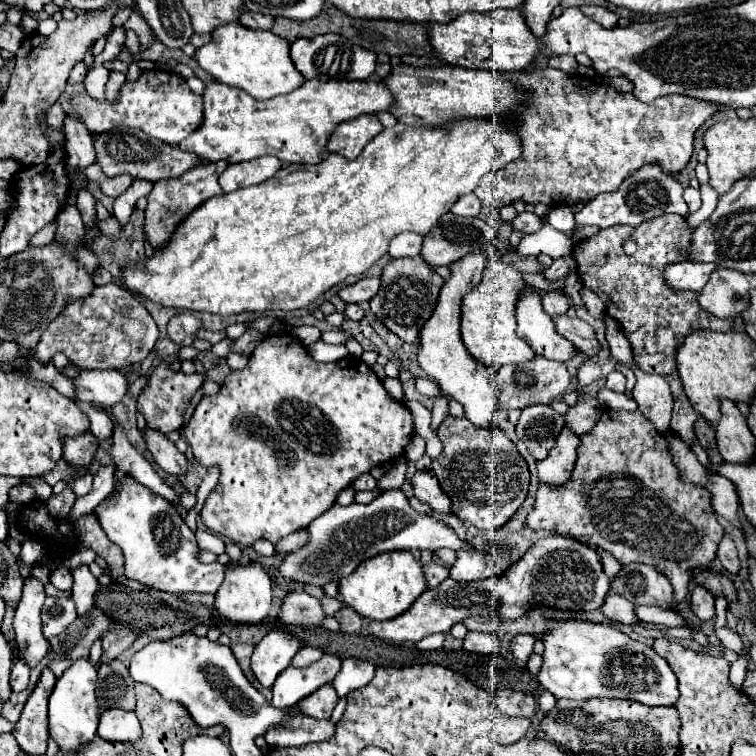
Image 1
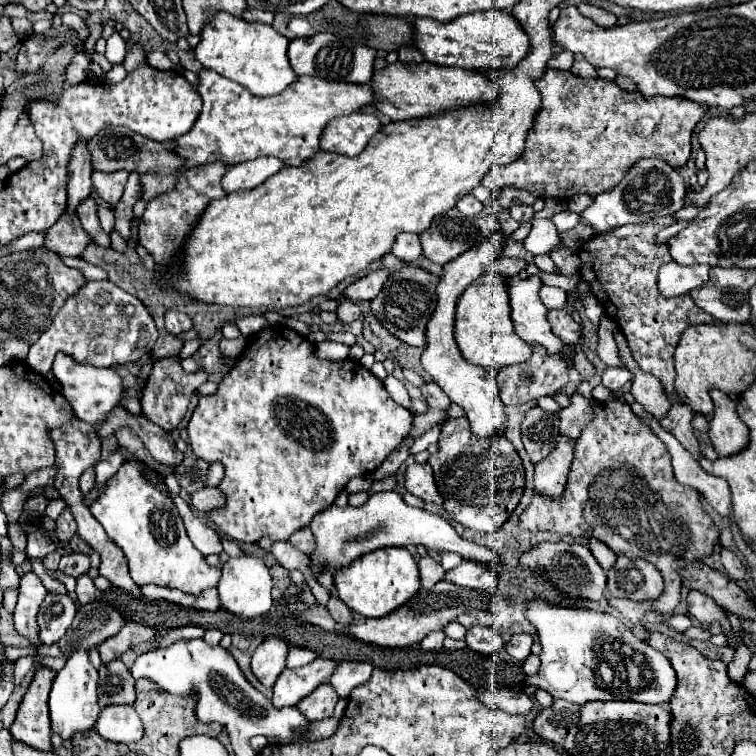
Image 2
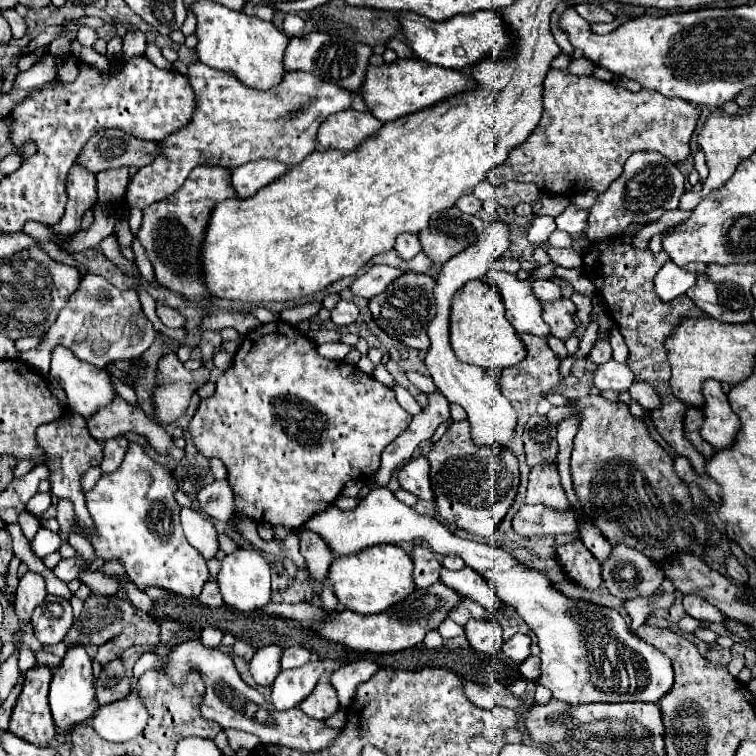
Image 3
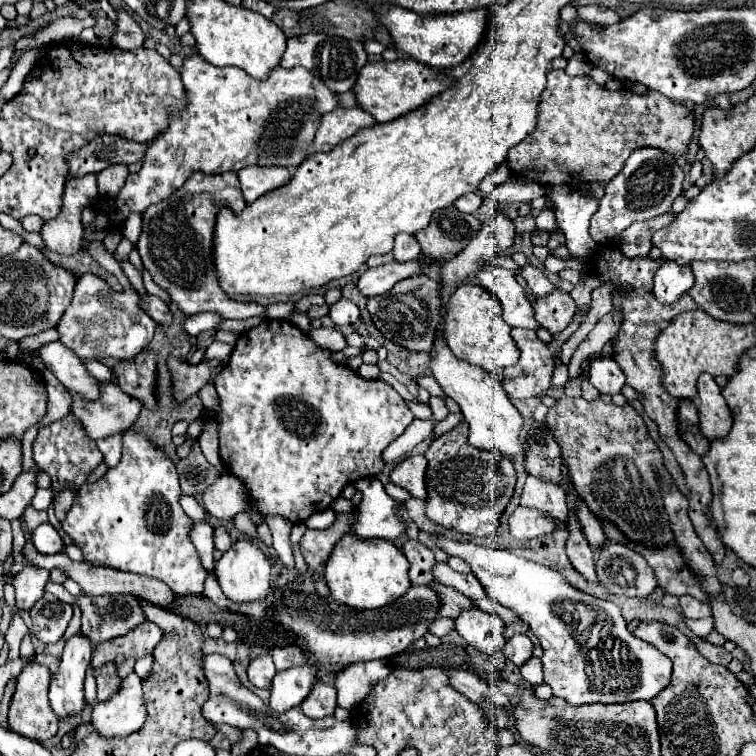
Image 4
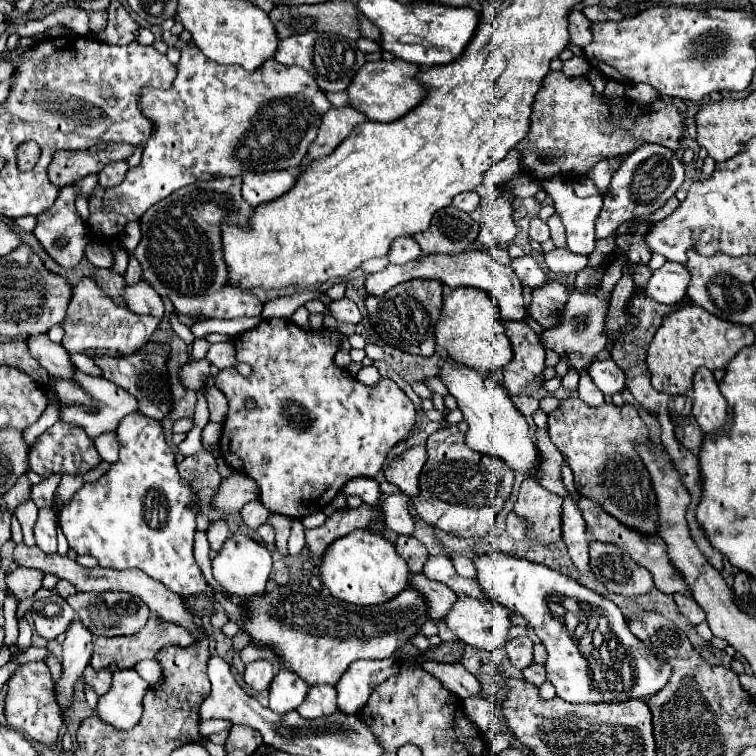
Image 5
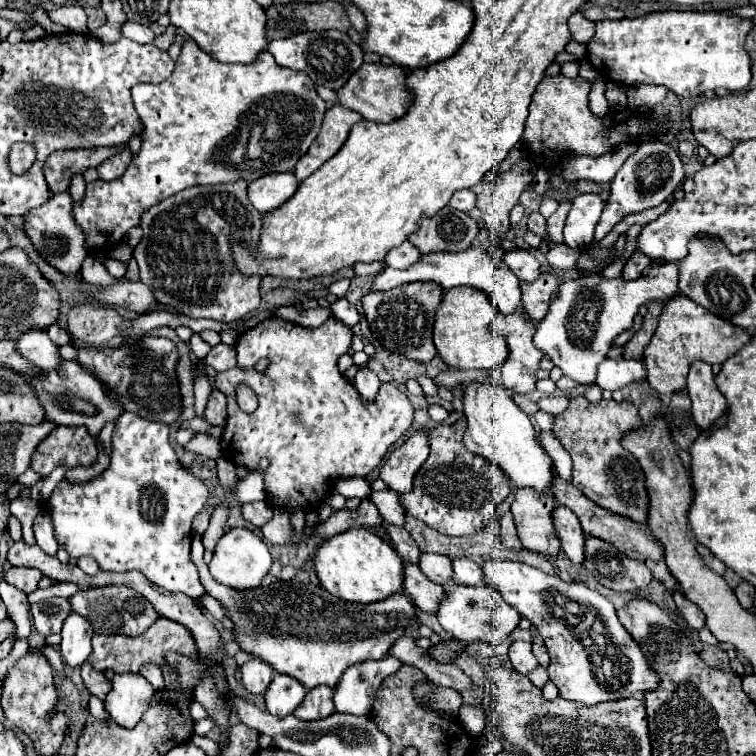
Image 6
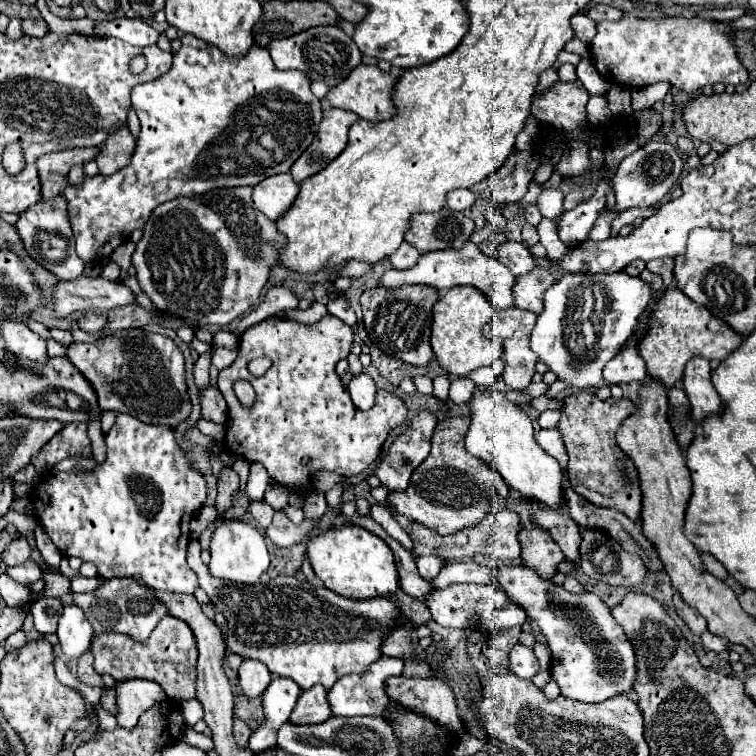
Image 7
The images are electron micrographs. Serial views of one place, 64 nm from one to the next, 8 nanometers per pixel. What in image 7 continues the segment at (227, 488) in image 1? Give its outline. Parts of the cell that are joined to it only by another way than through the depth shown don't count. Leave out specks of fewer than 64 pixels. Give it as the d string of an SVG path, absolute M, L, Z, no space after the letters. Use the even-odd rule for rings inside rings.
M332 314L314 324L272 316L240 336L238 358L220 372L218 390L228 402L224 446L238 458L262 462L270 478L284 486L310 486L310 472L330 470L344 478L364 472L378 458L390 430L404 424L406 406L392 392L380 390L372 410L360 412L348 400L334 366L350 354L352 328ZM266 356L272 360L264 376L252 376L246 364ZM234 380L246 380L256 392L254 404L244 406L234 394ZM302 460L308 460L304 466Z

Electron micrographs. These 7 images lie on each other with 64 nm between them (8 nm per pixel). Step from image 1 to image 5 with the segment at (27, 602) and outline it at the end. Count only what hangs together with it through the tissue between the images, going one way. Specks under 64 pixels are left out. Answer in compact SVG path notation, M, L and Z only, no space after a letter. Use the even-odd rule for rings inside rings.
M18 566L6 574L6 584L20 600L26 600L42 586L42 578L44 578L44 572Z

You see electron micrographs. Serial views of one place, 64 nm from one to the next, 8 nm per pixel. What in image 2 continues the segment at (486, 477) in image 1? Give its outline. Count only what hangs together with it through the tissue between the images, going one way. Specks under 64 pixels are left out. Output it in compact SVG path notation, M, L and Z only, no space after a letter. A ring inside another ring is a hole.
M448 418L442 424L438 446L440 450L432 454L428 462L434 470L440 494L444 496L442 508L446 514L464 528L482 534L498 530L516 508L524 490L524 468L514 446L506 440L506 436L496 436L492 440L472 436L470 422L466 418ZM452 480L456 480L456 486Z

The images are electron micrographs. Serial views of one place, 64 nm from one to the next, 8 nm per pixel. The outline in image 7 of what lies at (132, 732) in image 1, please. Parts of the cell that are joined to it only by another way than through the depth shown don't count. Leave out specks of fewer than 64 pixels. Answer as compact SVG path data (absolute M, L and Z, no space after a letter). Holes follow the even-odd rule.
M122 680L122 684L116 684L116 700L118 724L134 728L142 712L166 700L166 692L154 680Z

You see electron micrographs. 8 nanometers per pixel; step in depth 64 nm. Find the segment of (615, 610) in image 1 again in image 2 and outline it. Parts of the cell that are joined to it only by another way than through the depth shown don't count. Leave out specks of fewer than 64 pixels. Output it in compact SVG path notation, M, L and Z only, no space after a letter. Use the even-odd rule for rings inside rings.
M592 400L594 406L594 418L586 428L582 430L580 438L574 446L574 460L570 466L570 474L564 490L564 498L546 498L536 496L532 498L530 506L518 516L518 524L522 530L528 532L556 532L556 534L570 534L576 538L584 536L596 536L606 546L610 546L616 554L626 556L640 556L652 562L664 576L664 594L652 602L633 601L626 598L610 598L609 604L616 608L626 620L632 624L640 624L642 616L648 610L660 610L660 612L674 612L674 608L680 602L680 576L676 574L678 568L682 568L686 562L698 560L702 556L708 556L718 542L718 530L710 516L702 510L702 504L698 500L698 490L690 486L682 486L672 472L670 464L670 452L662 444L662 440L652 434L652 430L642 424L630 410L630 406L624 400L608 400L604 404Z

